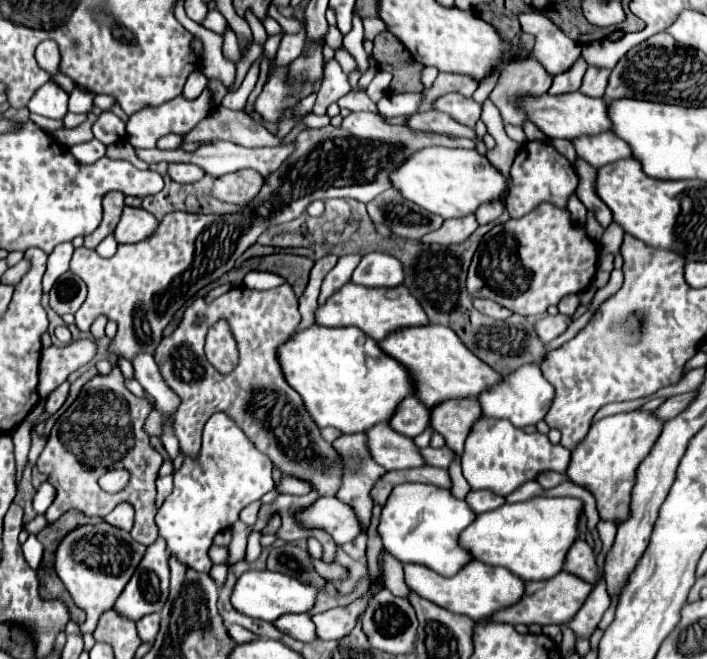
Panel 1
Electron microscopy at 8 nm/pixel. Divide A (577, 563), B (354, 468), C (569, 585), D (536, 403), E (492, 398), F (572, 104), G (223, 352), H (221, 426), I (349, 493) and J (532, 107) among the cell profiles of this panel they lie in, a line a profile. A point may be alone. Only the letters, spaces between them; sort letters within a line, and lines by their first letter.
A
B I
C
D E
F J
G
H

